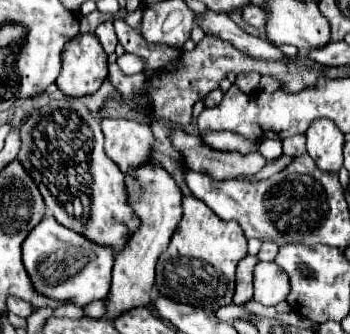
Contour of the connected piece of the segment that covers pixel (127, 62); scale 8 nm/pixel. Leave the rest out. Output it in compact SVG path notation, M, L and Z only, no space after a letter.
M125 53L121 57L118 57L116 62L121 70L127 75L142 72L146 65L144 59L129 53Z

